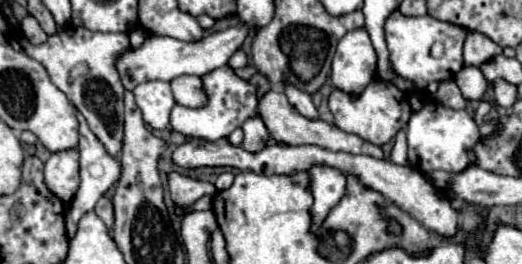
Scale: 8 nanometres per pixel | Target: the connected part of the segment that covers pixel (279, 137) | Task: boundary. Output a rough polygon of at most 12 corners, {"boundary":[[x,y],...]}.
{"boundary":[[270,90],[258,112],[270,136],[290,146],[384,158],[374,146],[320,118],[308,120]]}

